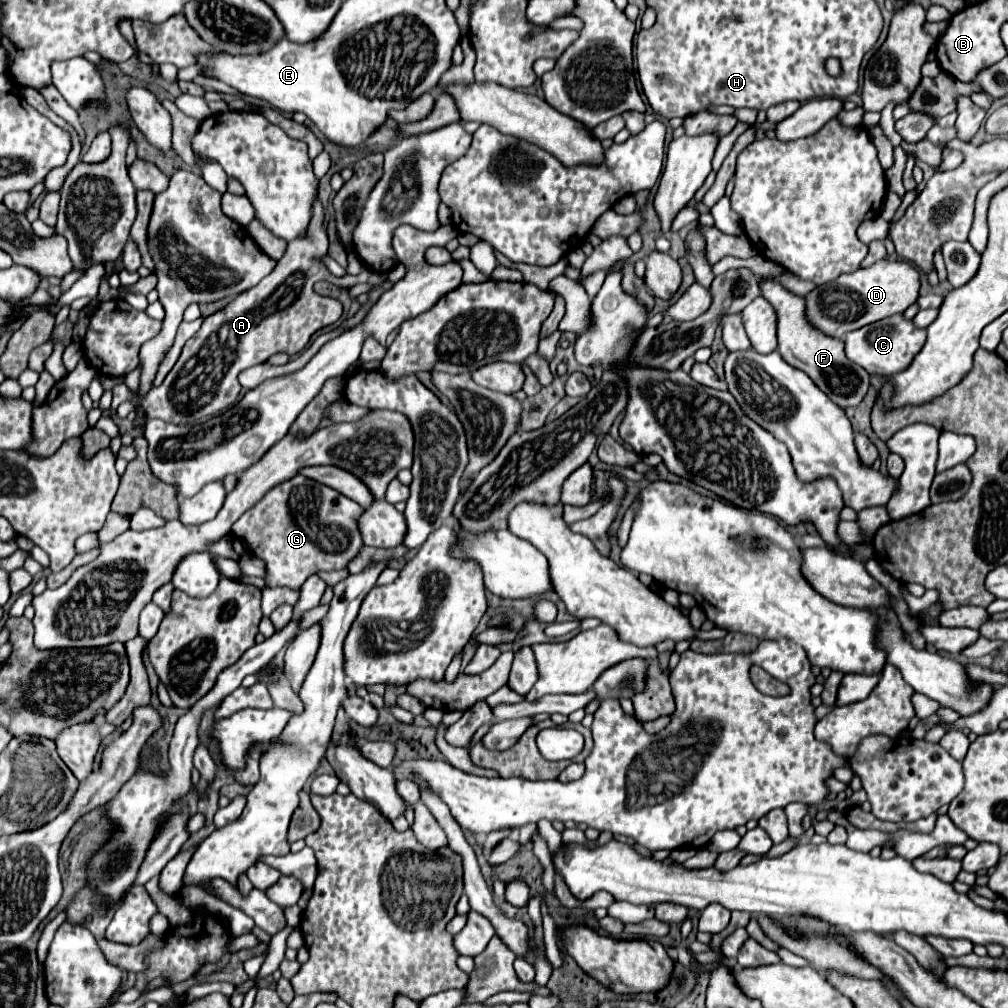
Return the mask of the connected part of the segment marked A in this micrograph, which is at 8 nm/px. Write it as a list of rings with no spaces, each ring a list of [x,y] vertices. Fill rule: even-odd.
[[[316,198],[308,238],[288,242],[286,254],[278,260],[276,268],[266,278],[262,278],[260,284],[238,294],[232,302],[226,304],[226,308],[204,320],[196,336],[186,342],[178,362],[160,388],[152,388],[146,396],[140,398],[124,382],[120,382],[112,388],[111,408],[117,409],[122,402],[130,400],[136,408],[142,408],[146,421],[160,418],[170,424],[198,424],[200,420],[217,415],[234,405],[242,390],[238,382],[238,374],[242,370],[266,362],[276,352],[286,352],[290,356],[298,354],[308,346],[314,332],[334,324],[342,316],[342,304],[338,304],[334,298],[316,294],[312,286],[318,280],[328,280],[338,286],[352,286],[366,280],[374,284],[376,272],[364,270],[360,276],[336,278],[324,266],[320,266],[316,256],[320,258],[328,250],[328,238],[322,230],[322,220],[322,204]],[[266,306],[270,306],[270,314],[266,314]],[[182,396],[192,396],[192,404]]]

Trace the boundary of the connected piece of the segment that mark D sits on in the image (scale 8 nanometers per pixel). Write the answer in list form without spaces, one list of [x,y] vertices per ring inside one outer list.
[[[878,260],[868,268],[860,268],[852,274],[842,274],[836,280],[816,286],[804,296],[808,322],[826,336],[842,338],[846,332],[860,326],[878,322],[890,314],[904,312],[916,302],[920,288],[918,270],[910,262],[902,260]]]

